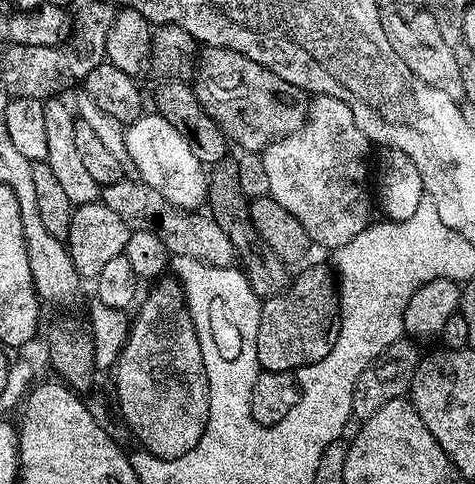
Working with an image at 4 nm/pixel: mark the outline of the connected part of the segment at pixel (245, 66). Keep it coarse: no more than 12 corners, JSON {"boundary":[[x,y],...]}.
{"boundary":[[200,49],[193,89],[228,143],[298,134],[290,84],[232,50]]}

